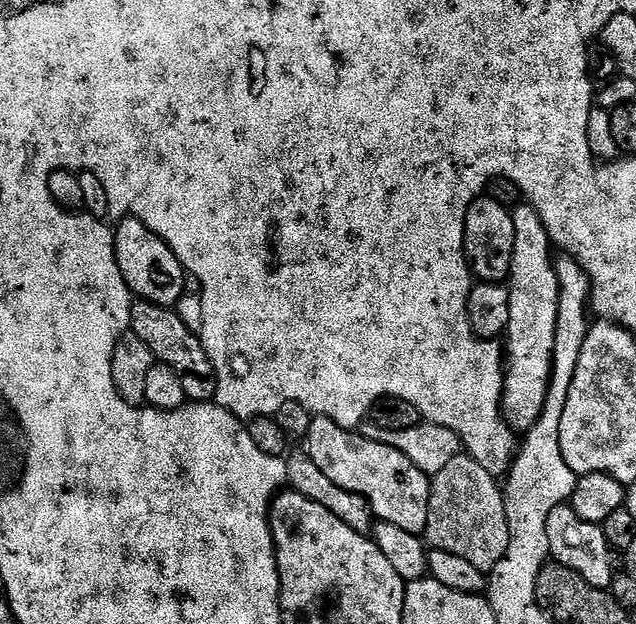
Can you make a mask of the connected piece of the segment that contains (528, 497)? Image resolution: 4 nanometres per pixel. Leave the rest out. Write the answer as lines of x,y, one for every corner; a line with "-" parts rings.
572,256
559,257
555,261
557,278
560,280
561,296
557,310
556,348
554,349
554,372
550,381
550,392
545,402
544,412
540,420
527,431
523,437
524,448
517,453
507,473
507,482
503,485
505,496
505,515
508,516
510,558
514,554
530,554
530,558
538,558
538,562
547,565
550,558
550,542
545,528
545,520
552,510
560,504
567,503
580,484
577,474
572,472
563,456
561,448
561,426
565,405
568,400
572,380
575,379
576,368
579,367
580,351
590,327
590,294
593,286
586,270

